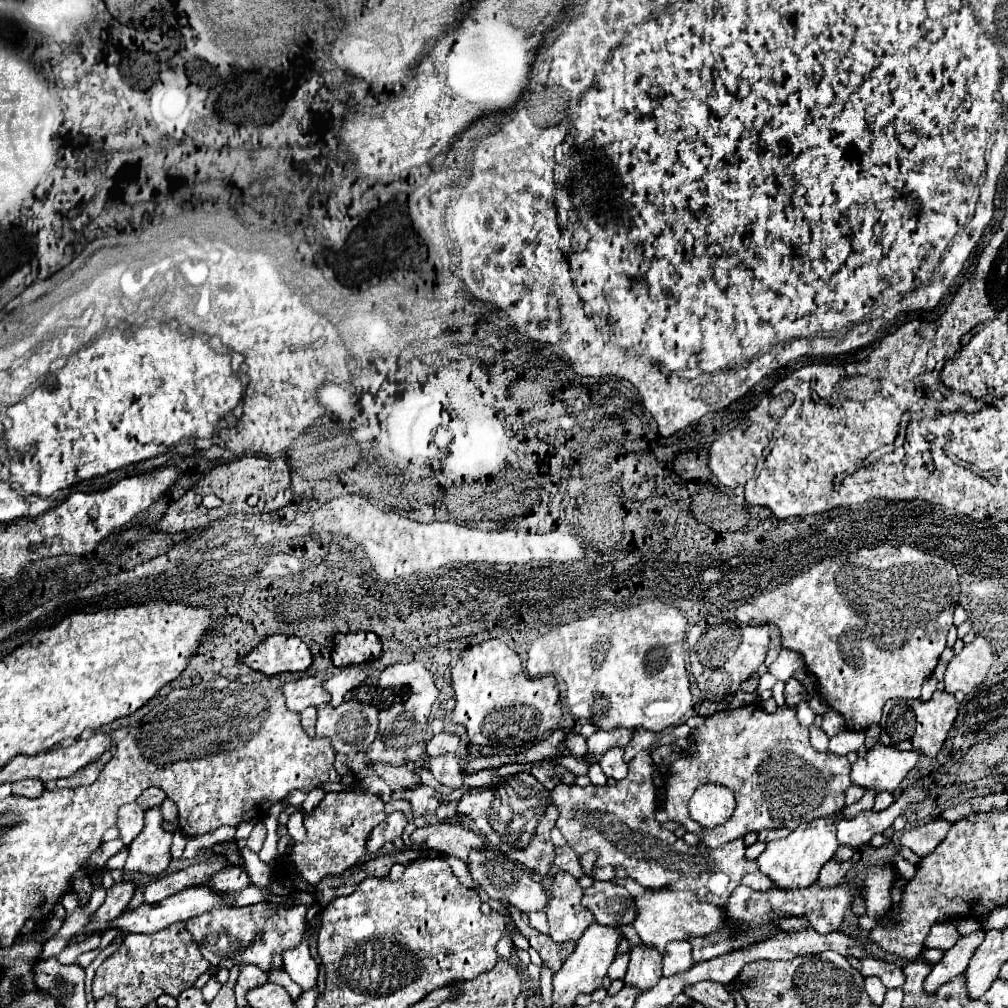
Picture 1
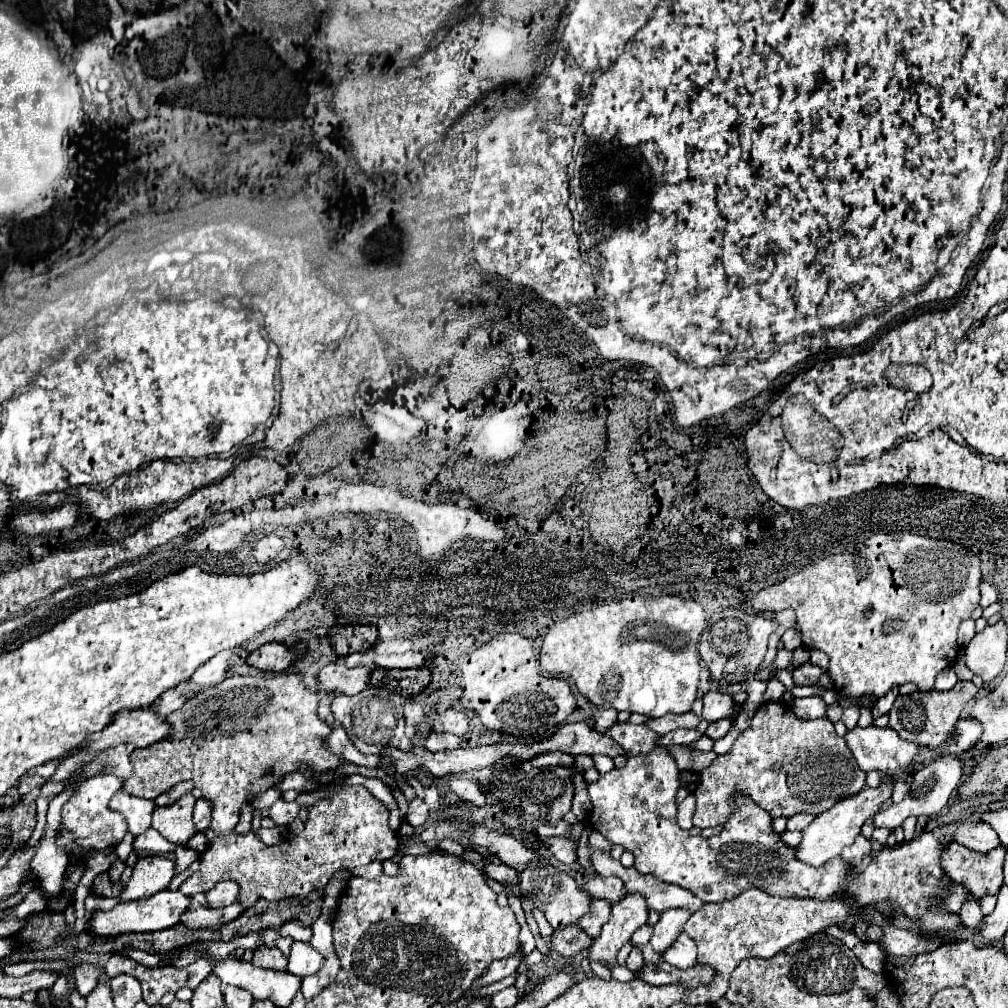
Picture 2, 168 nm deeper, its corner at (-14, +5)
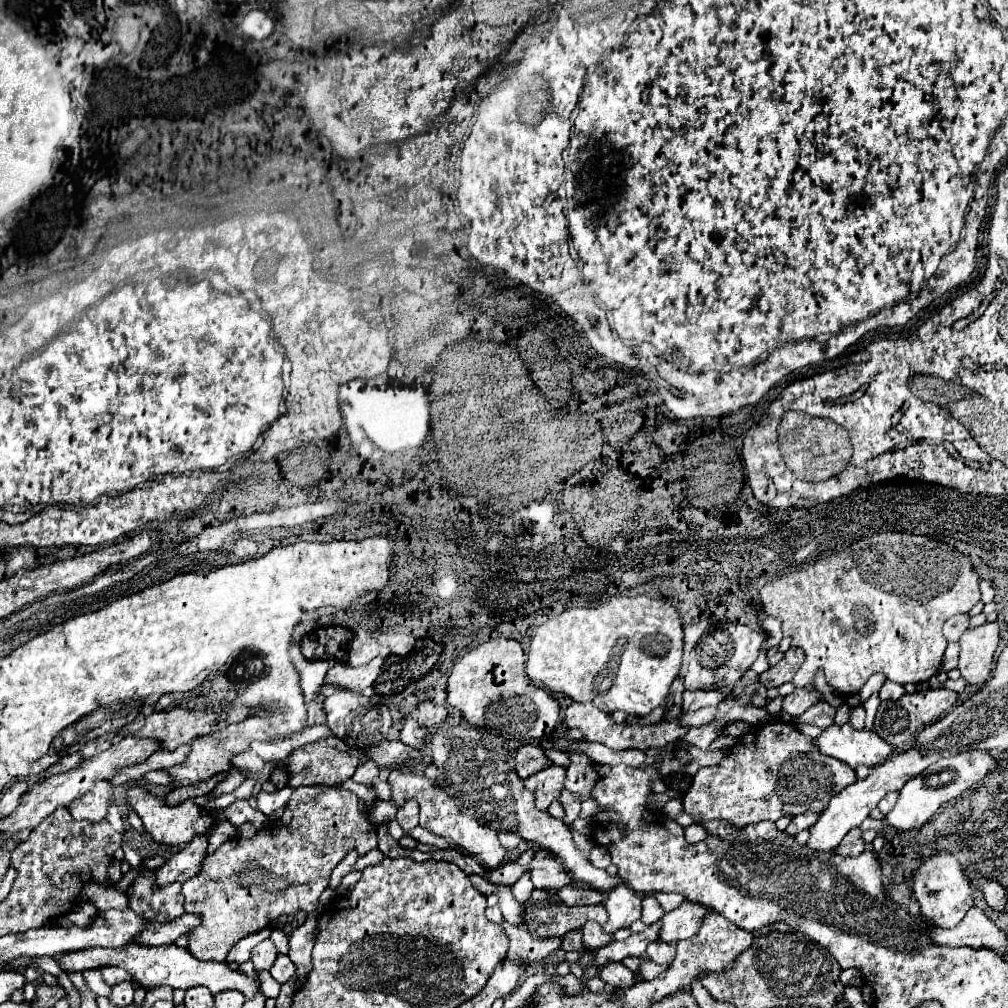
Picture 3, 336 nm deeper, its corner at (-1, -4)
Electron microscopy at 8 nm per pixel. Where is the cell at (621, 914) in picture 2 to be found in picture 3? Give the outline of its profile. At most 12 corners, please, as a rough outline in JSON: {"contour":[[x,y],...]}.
{"contour":[[628,886],[614,888],[604,900],[614,934],[640,918],[642,898]]}

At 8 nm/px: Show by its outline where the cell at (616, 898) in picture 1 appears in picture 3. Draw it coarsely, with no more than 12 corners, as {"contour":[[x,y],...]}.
{"contour":[[564,886],[558,890],[566,906],[602,904],[602,892],[594,888]]}

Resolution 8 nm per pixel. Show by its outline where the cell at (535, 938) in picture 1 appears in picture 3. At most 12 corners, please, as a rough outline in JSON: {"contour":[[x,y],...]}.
{"contour":[[570,930],[562,938],[562,952],[582,950],[582,932]]}

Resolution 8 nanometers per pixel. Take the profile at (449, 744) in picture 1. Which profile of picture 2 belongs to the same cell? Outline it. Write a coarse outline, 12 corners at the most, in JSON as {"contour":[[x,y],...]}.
{"contour":[[445,709],[433,719],[439,733],[465,735],[469,721],[463,711]]}

